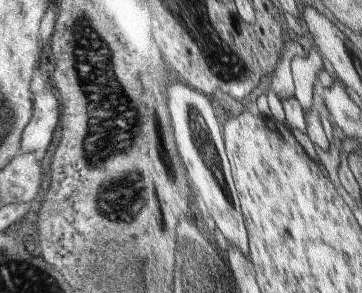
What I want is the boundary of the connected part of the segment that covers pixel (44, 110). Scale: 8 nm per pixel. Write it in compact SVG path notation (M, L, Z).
M50 91L33 95L33 115L31 115L27 127L23 129L21 151L18 152L19 154L34 153L41 156L45 152L45 149L51 145L51 137L53 137L53 131L57 127L60 114L59 109L57 109L59 101L55 101L55 99L57 97L53 96Z

